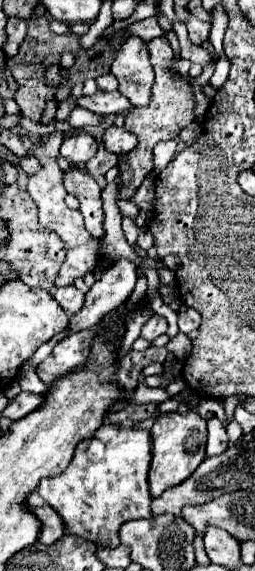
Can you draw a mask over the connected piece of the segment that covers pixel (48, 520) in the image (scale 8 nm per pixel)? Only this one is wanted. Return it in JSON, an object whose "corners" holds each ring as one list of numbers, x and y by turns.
{"corners":[[33,491,33,495,29,495,29,499,25,501,25,507,29,507,29,511,33,511,33,515,37,515,37,519,41,519,41,537,39,537,41,543,51,545,63,537,65,527,63,527,61,517,39,497,37,491]]}

